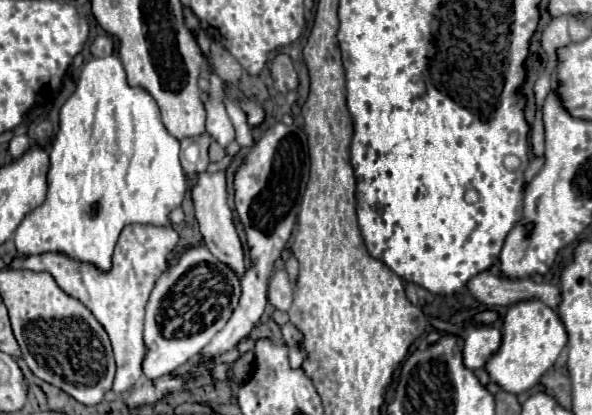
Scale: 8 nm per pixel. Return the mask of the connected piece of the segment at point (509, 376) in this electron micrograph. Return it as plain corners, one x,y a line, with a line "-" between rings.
523,300
513,304
503,318
503,340
499,350
487,360
485,370
493,384
515,396
539,384
541,376
557,362
567,344
567,330
557,312
539,300

